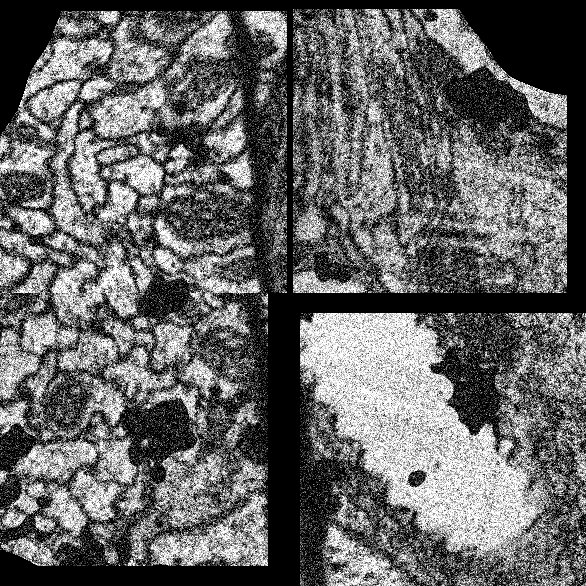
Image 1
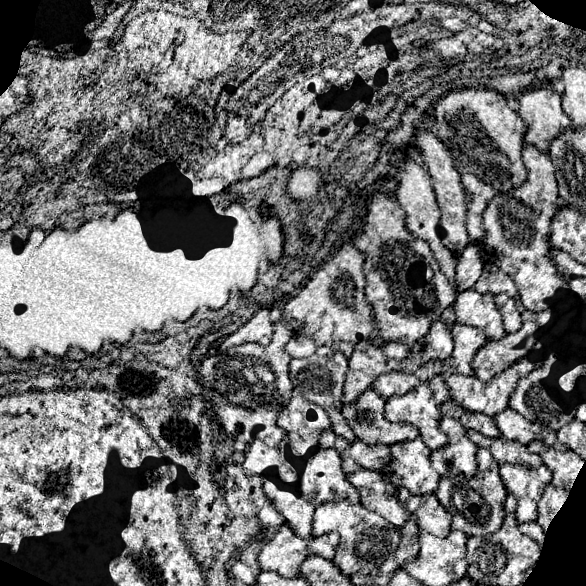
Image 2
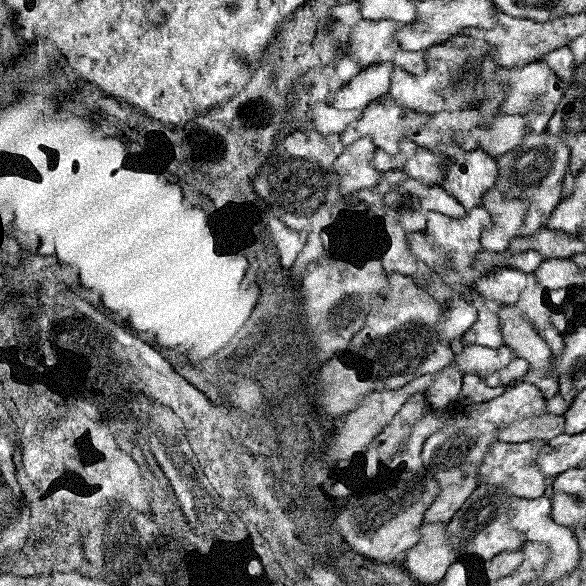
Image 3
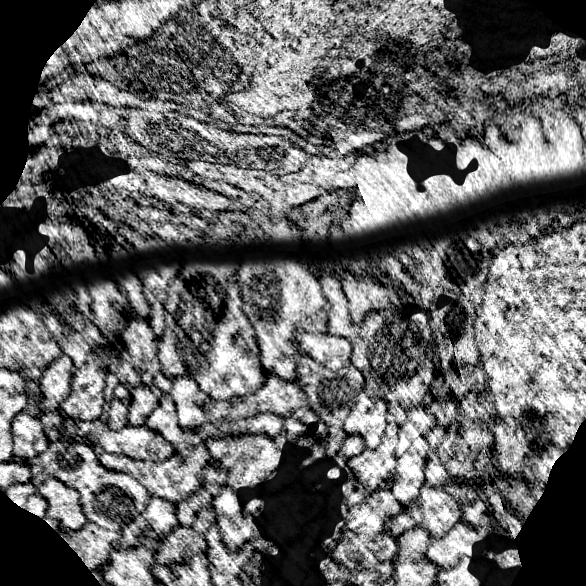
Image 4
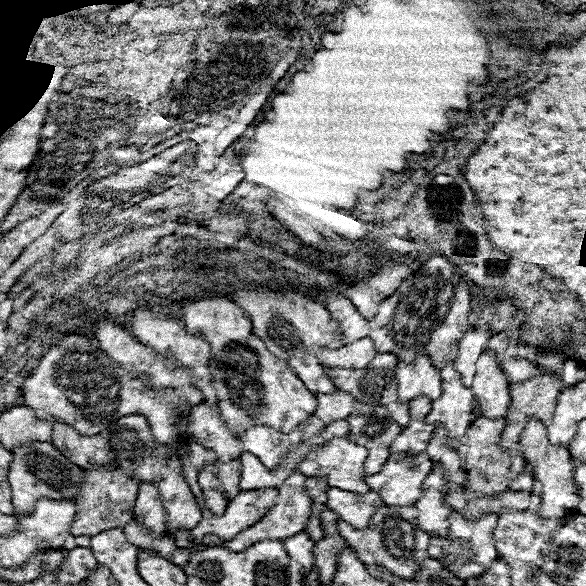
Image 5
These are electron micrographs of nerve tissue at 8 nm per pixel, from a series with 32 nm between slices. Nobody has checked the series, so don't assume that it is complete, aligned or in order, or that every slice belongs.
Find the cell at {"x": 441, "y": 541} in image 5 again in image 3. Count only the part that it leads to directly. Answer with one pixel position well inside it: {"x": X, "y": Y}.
{"x": 534, "y": 90}

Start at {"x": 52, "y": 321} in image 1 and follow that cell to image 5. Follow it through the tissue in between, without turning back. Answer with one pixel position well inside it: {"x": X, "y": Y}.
{"x": 434, "y": 512}

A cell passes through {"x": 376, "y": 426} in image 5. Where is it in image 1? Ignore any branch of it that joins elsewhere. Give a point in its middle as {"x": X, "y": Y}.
{"x": 125, "y": 300}

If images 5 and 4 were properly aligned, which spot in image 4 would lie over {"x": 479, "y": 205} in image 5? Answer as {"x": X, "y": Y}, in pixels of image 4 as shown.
{"x": 484, "y": 291}

